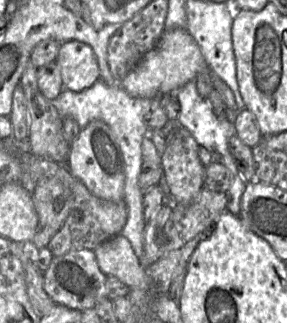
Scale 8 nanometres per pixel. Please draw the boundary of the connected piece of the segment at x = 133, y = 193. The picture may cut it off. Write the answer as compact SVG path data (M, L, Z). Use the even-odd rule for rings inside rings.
M99 79L91 87L79 92L63 87L60 94L51 101L61 117L71 116L78 123L80 129L93 120L101 120L114 133L123 156L125 171L124 201L127 206L127 221L121 234L129 240L136 256L142 258L144 255L144 232L147 222L143 215L144 193L139 188L138 177L143 162L142 140L149 133L148 120L151 99L133 97L120 84L109 86Z

